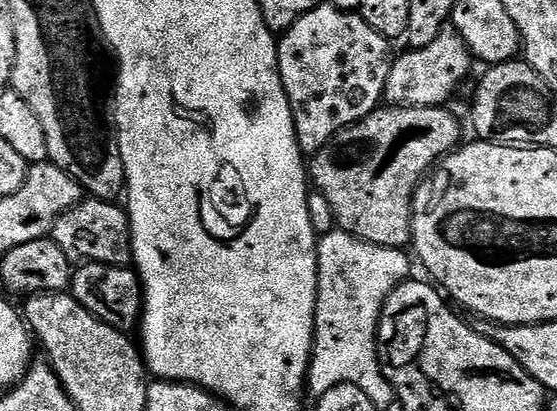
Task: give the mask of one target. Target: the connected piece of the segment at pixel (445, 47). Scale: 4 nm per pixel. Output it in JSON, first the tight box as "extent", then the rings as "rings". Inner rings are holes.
{"extent":[384,23,471,109],"rings":[[[452,23],[446,25],[439,31],[439,35],[435,35],[433,42],[427,43],[427,47],[405,51],[402,57],[400,54],[394,60],[387,75],[384,104],[412,109],[448,106],[453,92],[464,83],[465,76],[469,73],[469,61],[471,62],[471,54],[467,43],[463,43],[463,35],[459,35]]]}

